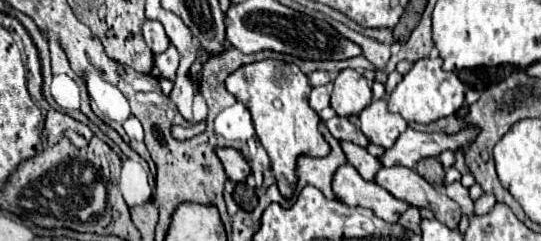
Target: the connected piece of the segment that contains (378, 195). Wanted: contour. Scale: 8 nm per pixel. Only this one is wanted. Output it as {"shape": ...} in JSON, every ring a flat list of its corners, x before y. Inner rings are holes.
{"shape":[[341,165,335,175,331,189,335,197,347,205,359,205,371,209,379,219,387,223,397,223,399,215,409,207,409,203,395,199,375,181,365,181,353,165]]}

